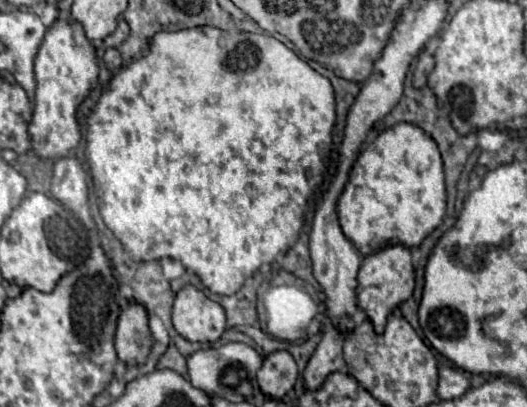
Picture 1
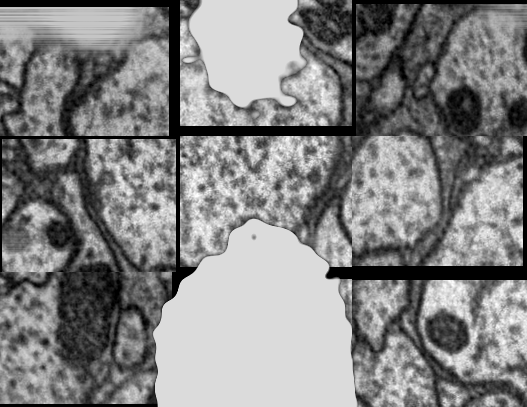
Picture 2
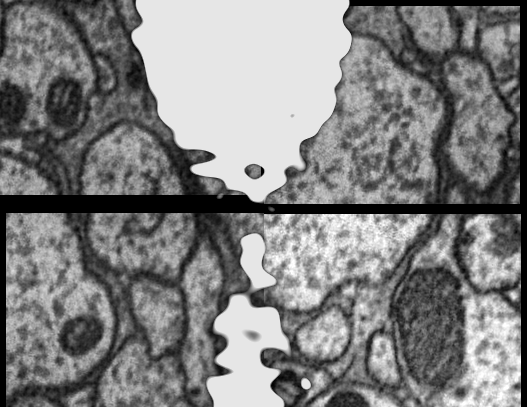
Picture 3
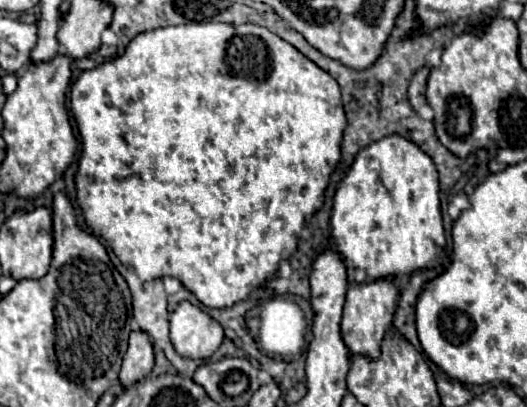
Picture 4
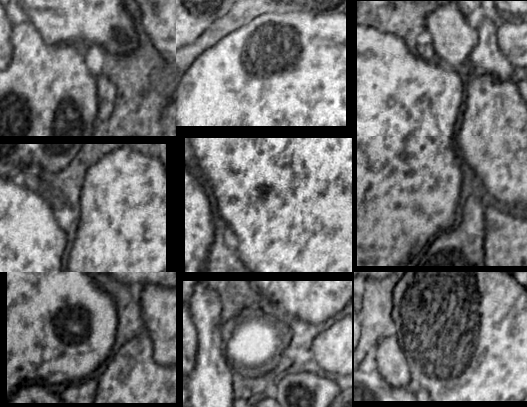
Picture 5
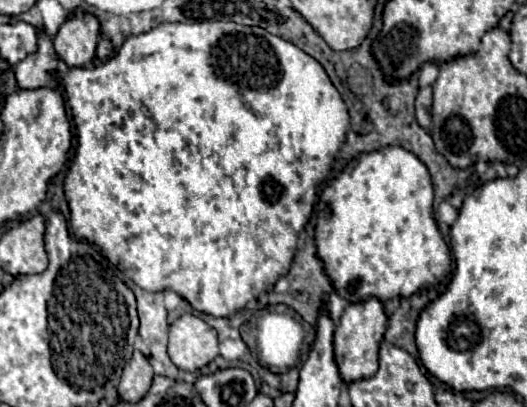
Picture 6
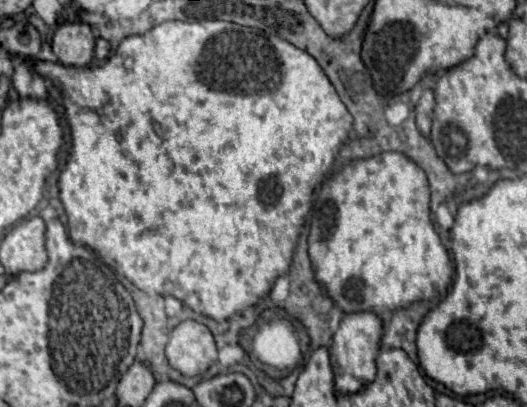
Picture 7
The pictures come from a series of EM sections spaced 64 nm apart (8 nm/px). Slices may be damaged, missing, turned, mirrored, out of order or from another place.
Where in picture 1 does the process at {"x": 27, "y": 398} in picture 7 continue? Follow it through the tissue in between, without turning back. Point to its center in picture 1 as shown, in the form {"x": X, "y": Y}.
{"x": 55, "y": 353}

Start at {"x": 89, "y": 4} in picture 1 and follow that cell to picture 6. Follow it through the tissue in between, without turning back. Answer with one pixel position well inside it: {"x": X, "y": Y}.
{"x": 76, "y": 42}

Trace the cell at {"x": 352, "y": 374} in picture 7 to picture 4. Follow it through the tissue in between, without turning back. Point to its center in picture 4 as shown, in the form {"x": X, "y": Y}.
{"x": 370, "y": 308}

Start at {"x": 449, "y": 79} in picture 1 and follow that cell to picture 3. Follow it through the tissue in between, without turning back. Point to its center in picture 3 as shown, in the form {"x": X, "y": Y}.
{"x": 40, "y": 84}

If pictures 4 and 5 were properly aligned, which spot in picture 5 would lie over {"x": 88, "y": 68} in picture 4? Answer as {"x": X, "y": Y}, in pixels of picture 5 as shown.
{"x": 443, "y": 68}

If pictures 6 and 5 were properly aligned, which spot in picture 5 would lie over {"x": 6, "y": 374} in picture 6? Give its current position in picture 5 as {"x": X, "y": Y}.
{"x": 522, "y": 367}

